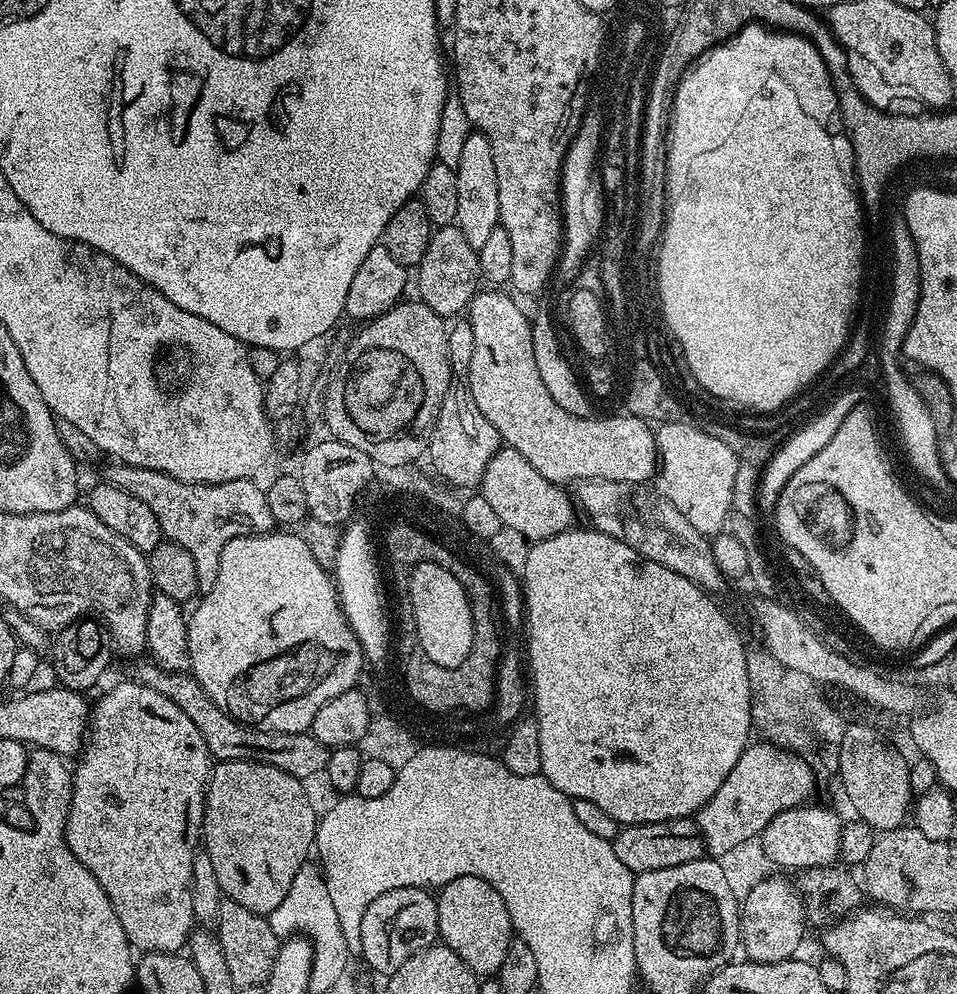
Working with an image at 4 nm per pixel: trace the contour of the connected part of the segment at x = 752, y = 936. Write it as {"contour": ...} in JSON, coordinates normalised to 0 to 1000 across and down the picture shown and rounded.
{"contour":[[[815,879],[804,880],[792,887],[773,910],[773,948],[775,958],[783,967],[808,970],[829,965],[840,946],[842,919],[840,903],[827,884],[818,885]]]}

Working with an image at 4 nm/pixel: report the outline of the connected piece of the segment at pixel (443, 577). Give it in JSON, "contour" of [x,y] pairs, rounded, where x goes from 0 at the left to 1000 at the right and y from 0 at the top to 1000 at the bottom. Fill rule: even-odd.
{"contour":[[[441,563],[438,567],[429,568],[426,594],[440,654],[449,662],[449,666],[458,666],[458,670],[479,670],[479,666],[491,658],[491,650],[495,646],[491,606],[483,586],[479,586],[470,573],[458,569],[457,565]]]}

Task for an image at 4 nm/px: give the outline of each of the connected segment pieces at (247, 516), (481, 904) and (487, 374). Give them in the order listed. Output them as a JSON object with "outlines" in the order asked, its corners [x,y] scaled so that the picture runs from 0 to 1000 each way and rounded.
{"outlines":[[[[124,465],[114,468],[108,482],[123,489],[123,493],[140,497],[140,501],[148,501],[148,505],[161,513],[161,521],[165,521],[168,536],[179,546],[190,549],[190,553],[199,553],[199,561],[203,561],[203,573],[207,573],[210,597],[222,593],[219,581],[226,578],[236,545],[250,539],[273,539],[275,535],[285,534],[286,524],[280,500],[277,492],[266,487],[266,482],[231,487],[195,487],[168,475],[144,469]]],[[[498,881],[474,883],[459,894],[456,914],[462,949],[474,956],[498,983],[510,984],[521,979],[525,964],[529,964],[529,956],[537,945],[533,920],[529,915],[529,907],[525,907],[525,899],[520,899],[512,887]]],[[[527,292],[498,293],[497,299],[487,311],[487,325],[493,329],[495,352],[487,375],[487,385],[499,412],[520,433],[524,444],[530,450],[541,453],[562,477],[578,487],[592,488],[592,483],[636,483],[672,487],[687,478],[688,456],[685,436],[672,423],[655,416],[635,416],[615,421],[591,416],[571,392],[566,376],[562,376],[562,364],[558,364],[558,344],[553,319],[527,295]]]]}

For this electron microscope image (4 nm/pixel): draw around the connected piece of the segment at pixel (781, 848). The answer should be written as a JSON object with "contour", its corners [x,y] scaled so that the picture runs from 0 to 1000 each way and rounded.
{"contour":[[[845,807],[839,811],[822,813],[821,816],[812,819],[798,832],[793,845],[812,874],[863,873],[873,870],[878,860],[879,832],[880,825],[877,825],[867,814],[856,813],[853,807]]]}

